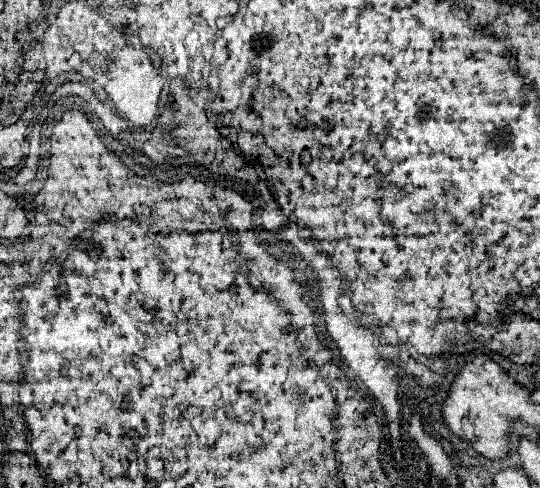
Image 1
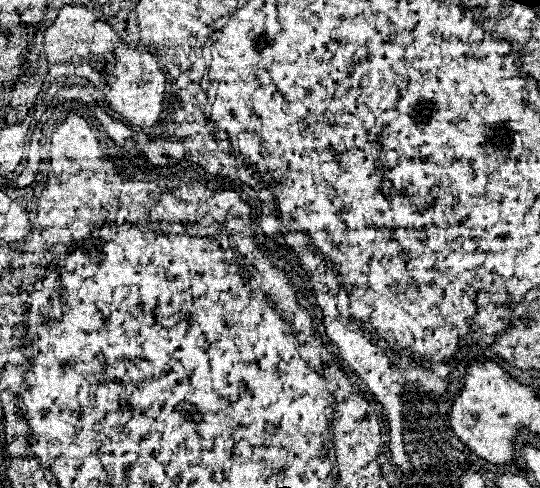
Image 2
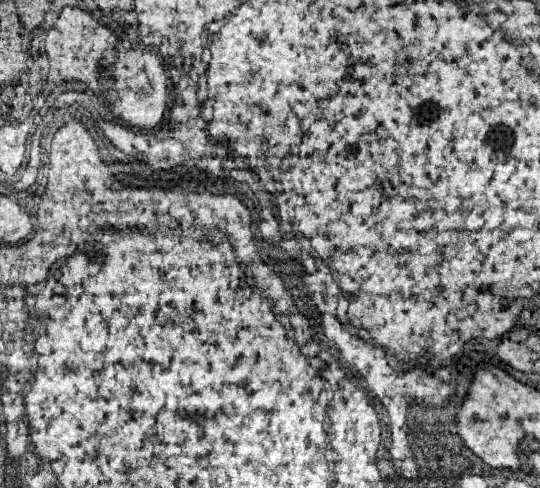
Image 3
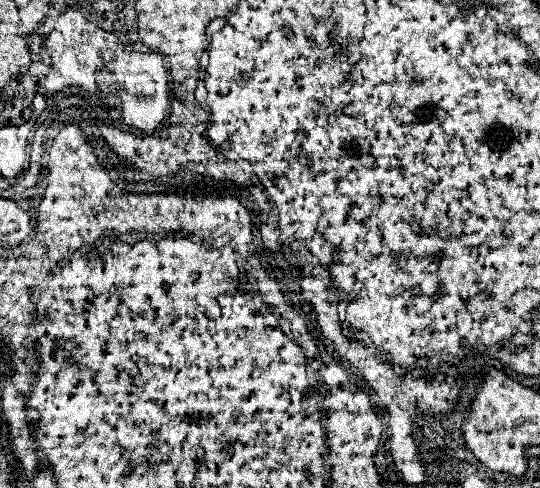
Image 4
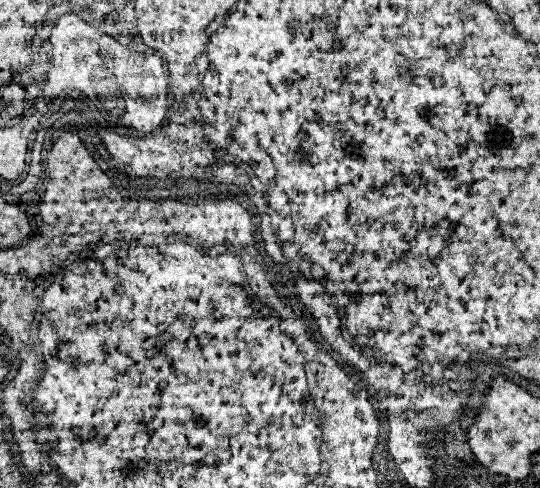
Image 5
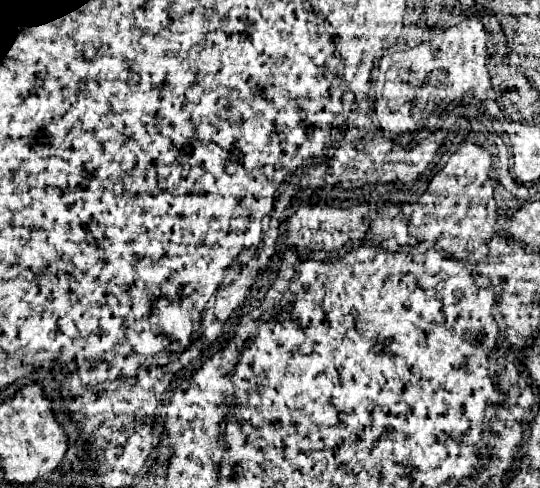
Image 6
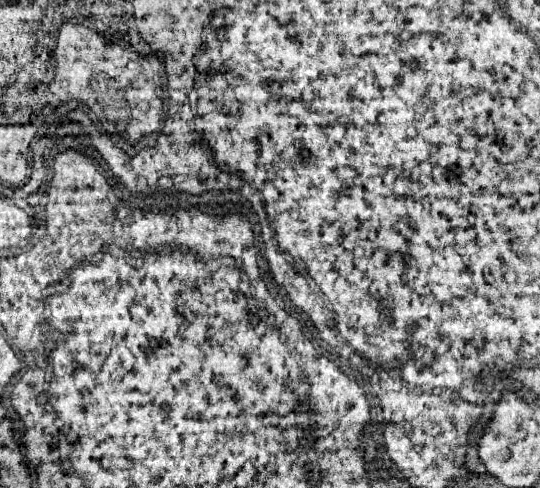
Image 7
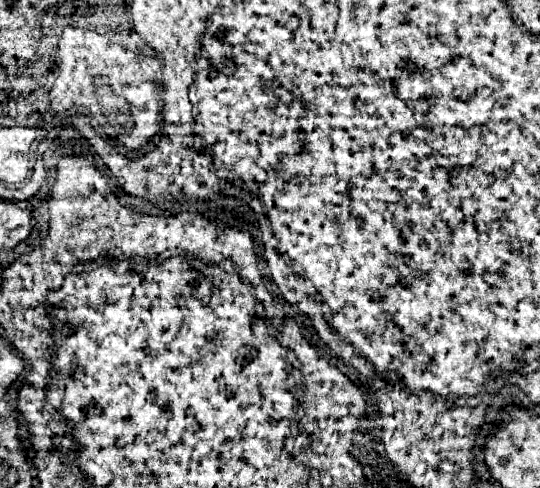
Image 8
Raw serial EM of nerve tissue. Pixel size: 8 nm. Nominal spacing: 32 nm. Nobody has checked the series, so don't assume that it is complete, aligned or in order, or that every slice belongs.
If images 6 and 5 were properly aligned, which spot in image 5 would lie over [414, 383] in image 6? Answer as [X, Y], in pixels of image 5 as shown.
[125, 383]

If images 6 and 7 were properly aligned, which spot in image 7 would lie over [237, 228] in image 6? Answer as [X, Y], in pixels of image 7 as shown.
[302, 228]

